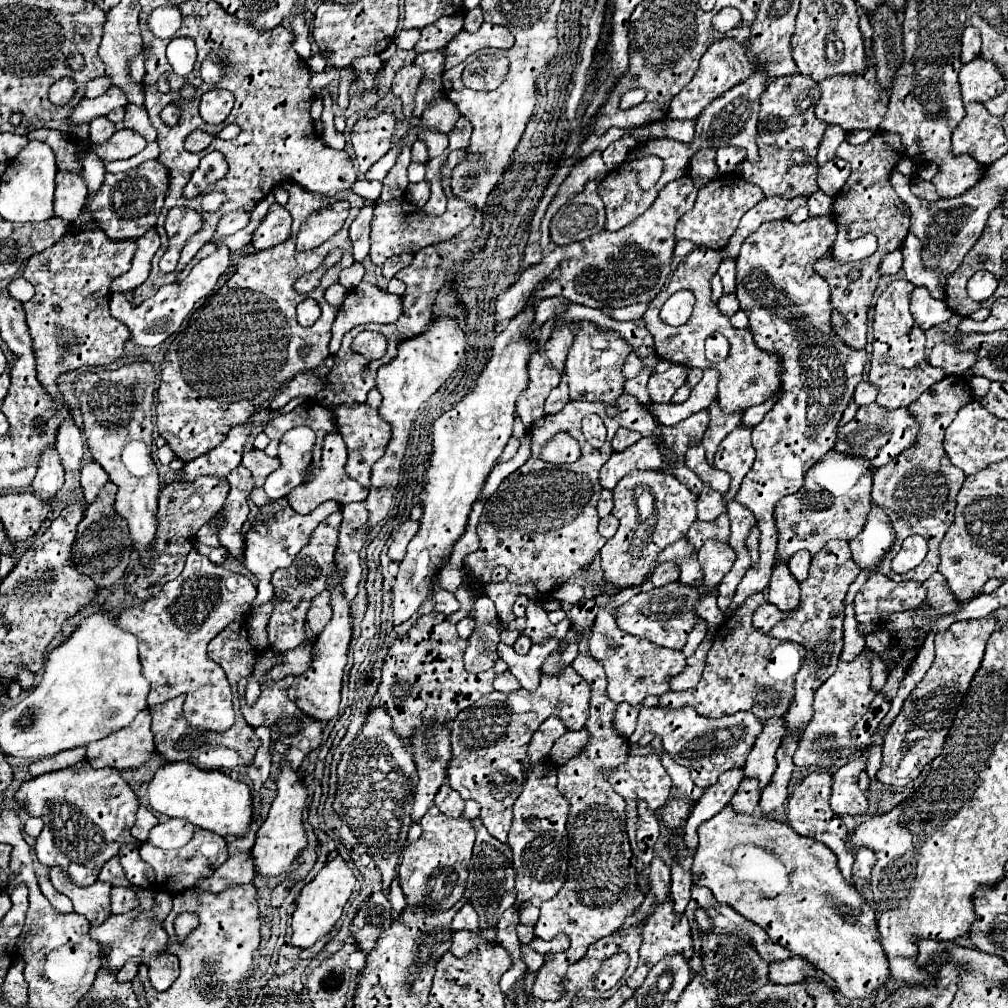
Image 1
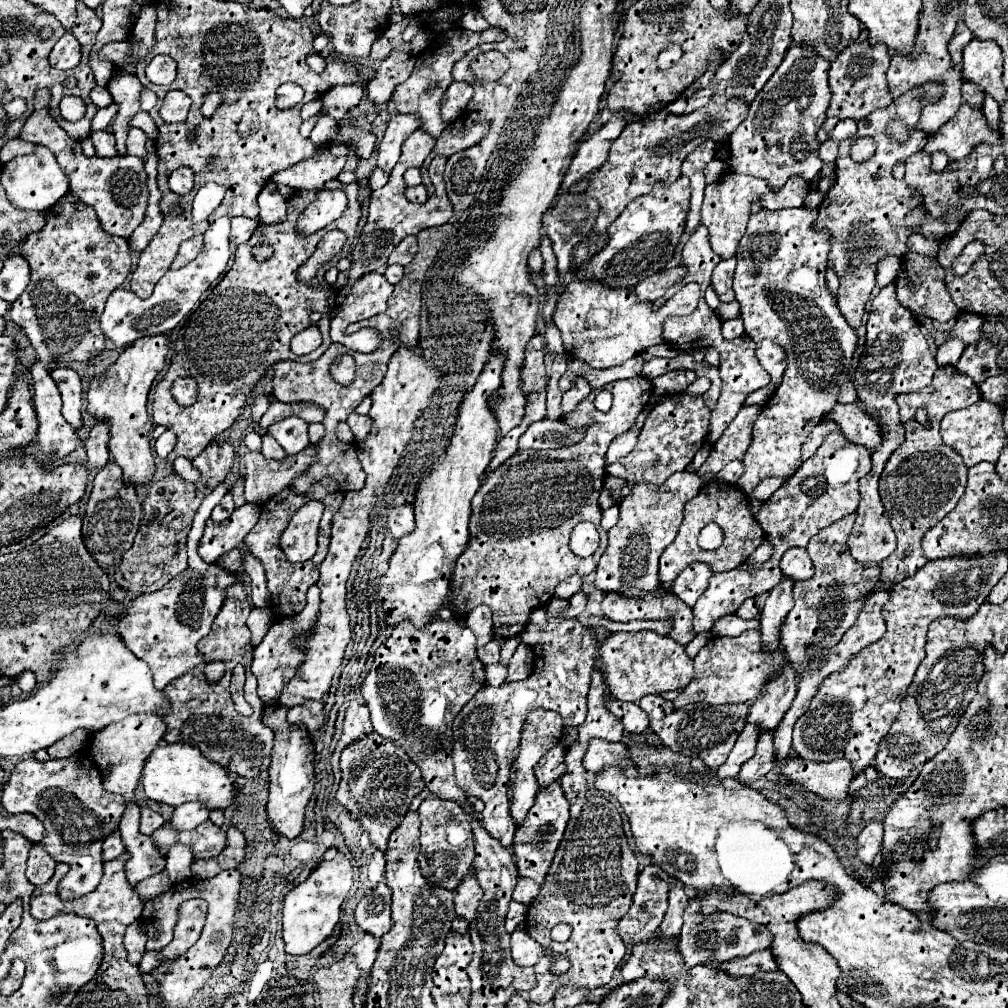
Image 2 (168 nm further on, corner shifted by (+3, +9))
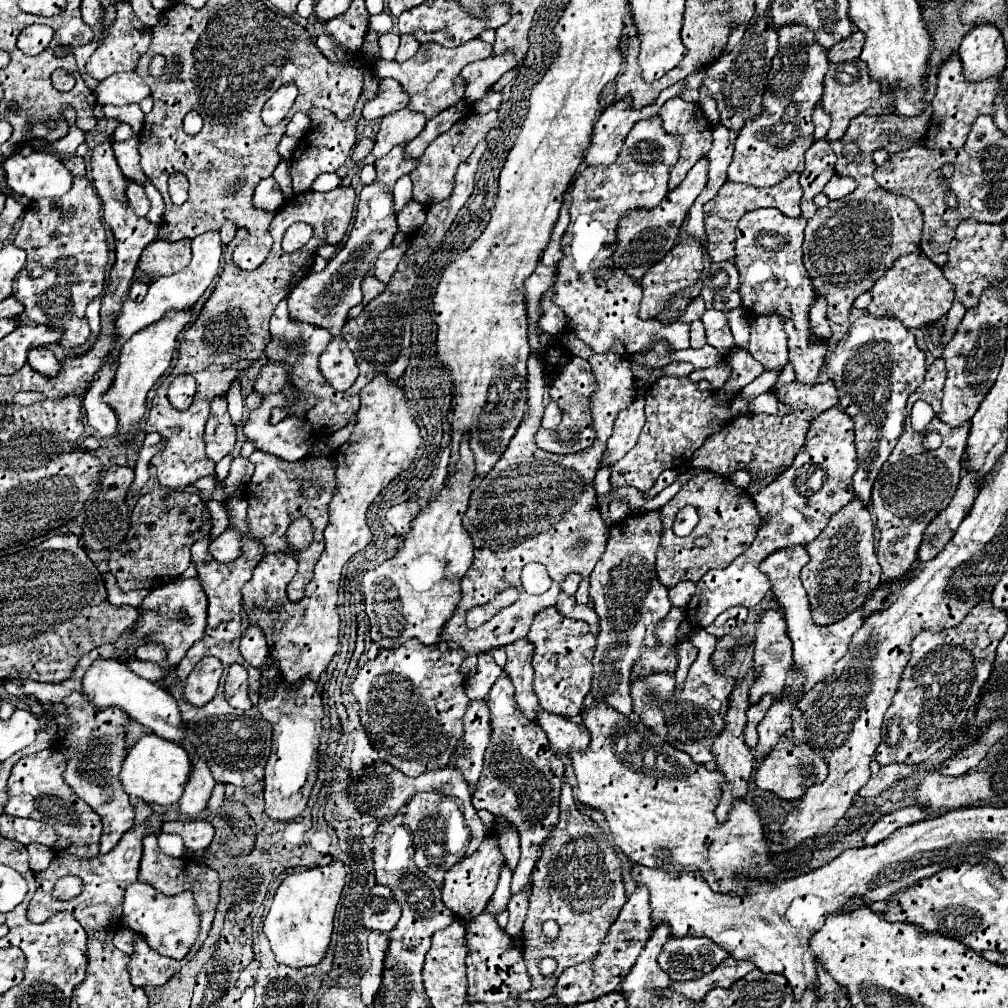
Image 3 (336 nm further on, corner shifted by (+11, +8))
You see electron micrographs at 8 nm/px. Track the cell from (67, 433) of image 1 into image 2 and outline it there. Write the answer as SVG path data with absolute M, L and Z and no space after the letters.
M54 368L52 378L56 380L58 390L62 394L62 400L64 400L62 416L78 432L82 428L82 418L80 418L82 384L80 384L80 376L70 368Z

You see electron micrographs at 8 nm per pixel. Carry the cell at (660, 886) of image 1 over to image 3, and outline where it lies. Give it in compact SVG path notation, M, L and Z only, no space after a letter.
M636 887L634 895L622 907L618 919L612 923L612 927L604 939L604 945L600 947L600 953L594 957L594 961L584 961L576 967L566 969L558 979L554 995L564 1005L576 1005L576 1003L584 1003L584 1001L594 1001L596 997L616 991L620 987L620 983L624 981L624 977L630 973L632 965L636 963L636 957L640 955L640 951L644 949L646 941L652 935L650 913L652 913L652 909L650 909L650 899L648 899L648 889Z

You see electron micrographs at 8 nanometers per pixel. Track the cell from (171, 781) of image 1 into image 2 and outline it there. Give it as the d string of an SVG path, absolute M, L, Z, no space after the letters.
M160 744L148 758L142 770L144 794L150 800L180 806L184 802L200 802L208 810L226 810L236 800L236 786L228 780L226 770L210 762L200 754L198 748L190 744Z

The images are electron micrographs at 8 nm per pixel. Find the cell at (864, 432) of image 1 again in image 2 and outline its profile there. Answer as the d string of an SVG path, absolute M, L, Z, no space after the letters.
M860 402L836 404L830 412L830 418L838 422L842 434L850 442L866 446L872 452L880 448L880 440L882 440L880 424L876 424L874 416L868 416L868 412L864 412L864 406Z

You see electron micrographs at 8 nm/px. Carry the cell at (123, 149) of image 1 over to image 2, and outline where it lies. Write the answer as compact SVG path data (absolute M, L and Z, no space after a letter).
M130 128L128 130L128 142L126 142L128 144L128 154L146 158L146 140L148 140L148 136L144 136L142 130Z

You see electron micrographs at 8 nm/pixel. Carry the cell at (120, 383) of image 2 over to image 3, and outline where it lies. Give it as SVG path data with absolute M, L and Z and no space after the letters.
M182 309L180 313L168 313L168 317L164 317L164 321L158 321L158 325L148 325L148 329L140 329L140 333L136 333L136 337L130 337L122 345L116 379L114 379L112 387L104 393L104 401L118 415L118 431L120 431L122 439L130 439L132 435L136 435L138 421L144 417L144 411L146 411L148 391L170 367L174 351L178 347L178 343L176 343L178 333L190 323L190 319L192 319L192 309Z

